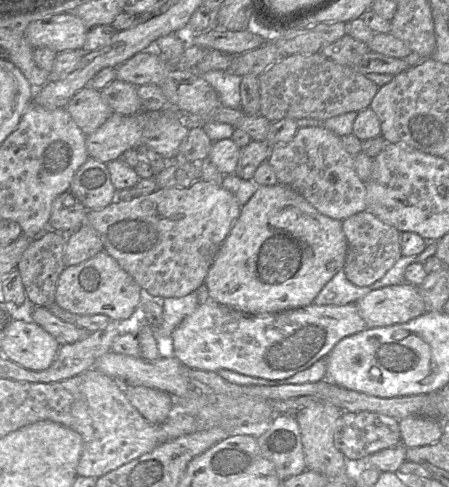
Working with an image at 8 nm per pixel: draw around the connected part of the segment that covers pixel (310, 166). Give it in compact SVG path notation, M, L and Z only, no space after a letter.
M299 128L289 142L272 146L268 162L279 184L296 190L323 215L342 222L366 211L366 184L355 171L354 156L344 149L341 137L328 129Z

